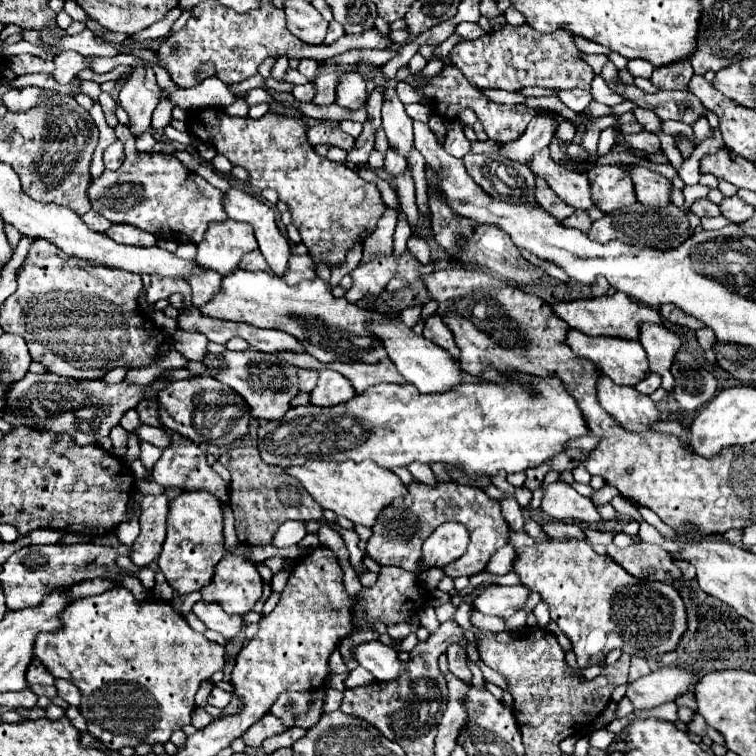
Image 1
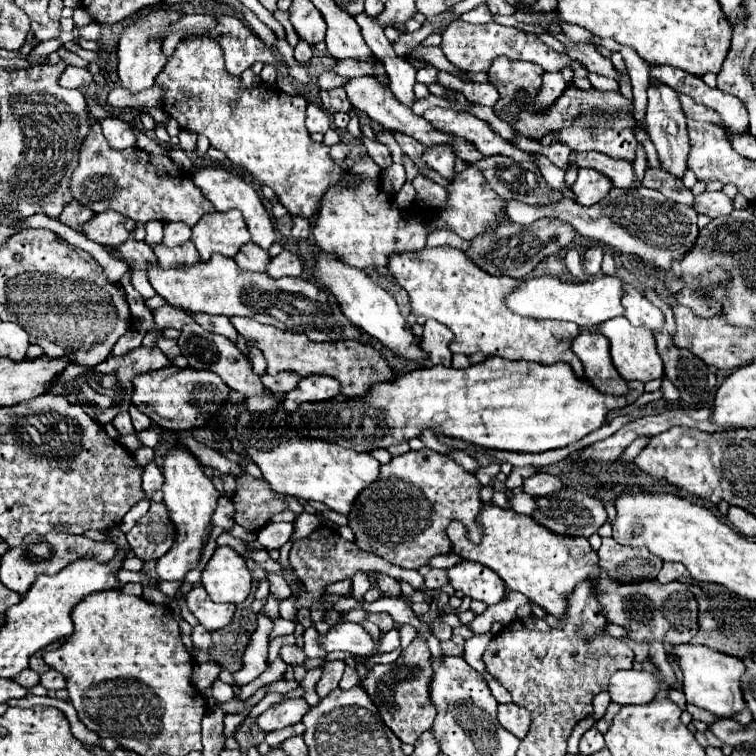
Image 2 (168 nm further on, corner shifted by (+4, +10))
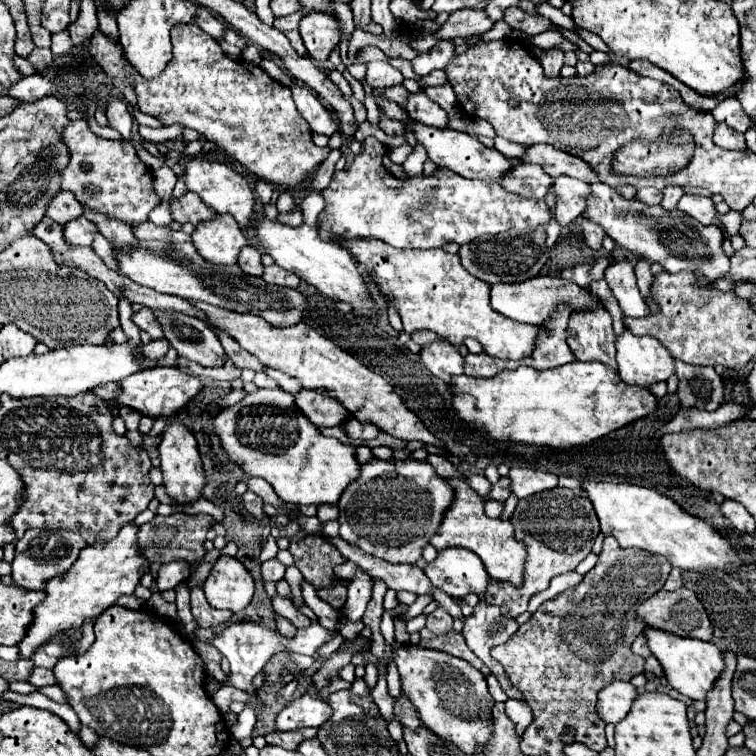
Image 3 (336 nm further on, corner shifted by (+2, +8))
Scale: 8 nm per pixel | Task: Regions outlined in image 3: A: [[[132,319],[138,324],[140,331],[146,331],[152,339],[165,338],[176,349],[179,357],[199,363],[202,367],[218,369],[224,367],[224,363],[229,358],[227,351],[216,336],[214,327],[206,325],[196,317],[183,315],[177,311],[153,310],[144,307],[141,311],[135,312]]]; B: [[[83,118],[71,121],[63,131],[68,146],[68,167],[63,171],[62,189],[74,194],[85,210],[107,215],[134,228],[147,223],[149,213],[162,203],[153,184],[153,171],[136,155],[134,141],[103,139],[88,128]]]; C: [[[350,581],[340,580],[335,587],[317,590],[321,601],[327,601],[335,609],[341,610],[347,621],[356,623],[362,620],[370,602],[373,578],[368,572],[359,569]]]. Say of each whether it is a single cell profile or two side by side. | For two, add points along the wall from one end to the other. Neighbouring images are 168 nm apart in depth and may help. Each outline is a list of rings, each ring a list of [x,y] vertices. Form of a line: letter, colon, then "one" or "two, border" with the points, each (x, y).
A: two, border (154, 310), (153, 312), (164, 337)
B: one
C: two, border (349, 582), (346, 586), (346, 599), (341, 609)

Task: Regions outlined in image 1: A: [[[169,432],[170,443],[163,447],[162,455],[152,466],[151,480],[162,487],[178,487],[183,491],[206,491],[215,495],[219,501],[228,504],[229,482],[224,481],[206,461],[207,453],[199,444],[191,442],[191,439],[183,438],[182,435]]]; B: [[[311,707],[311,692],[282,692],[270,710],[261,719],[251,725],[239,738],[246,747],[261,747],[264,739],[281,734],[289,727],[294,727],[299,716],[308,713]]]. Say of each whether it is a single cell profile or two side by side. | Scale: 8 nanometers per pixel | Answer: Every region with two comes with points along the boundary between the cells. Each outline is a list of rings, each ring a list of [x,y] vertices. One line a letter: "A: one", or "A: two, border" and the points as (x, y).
A: one
B: two, border (267, 712), (274, 714), (286, 728)

